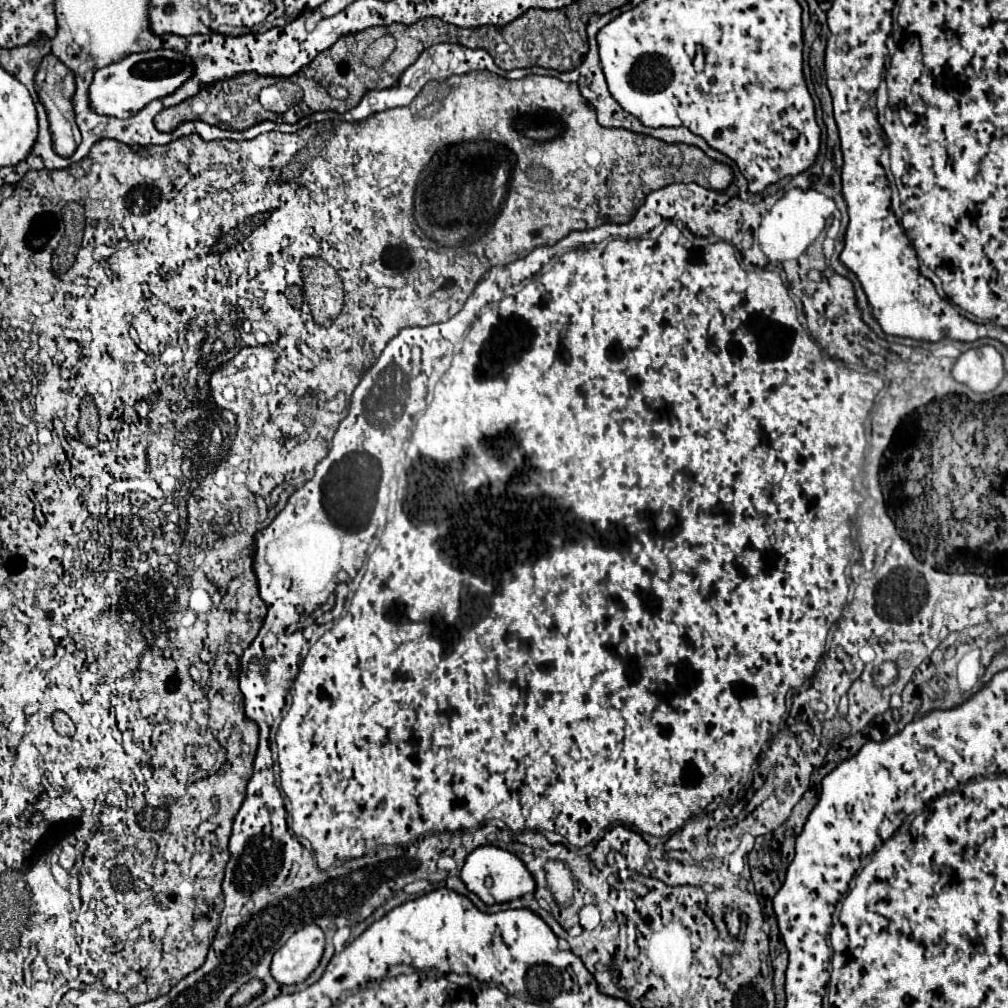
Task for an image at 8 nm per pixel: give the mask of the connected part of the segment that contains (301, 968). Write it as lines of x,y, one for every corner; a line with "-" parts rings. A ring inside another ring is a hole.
309,924
297,930
273,956
271,976
283,986
303,982
323,956
323,930

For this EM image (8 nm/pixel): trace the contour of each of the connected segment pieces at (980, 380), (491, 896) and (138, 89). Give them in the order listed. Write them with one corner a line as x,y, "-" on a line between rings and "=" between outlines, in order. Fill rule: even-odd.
993,346
971,348
955,360
953,378
977,394
995,390
1005,378
1003,358
=
479,846
477,850
473,850
467,860
465,866
461,870
461,880
465,882
465,886
475,892
485,904
503,904
503,902
511,902
517,898
523,898
525,894
533,894
537,884
533,874
525,868
523,860
519,856
515,856
513,852
507,852
503,848
497,846
-
491,876
493,878
493,886
487,888
485,886
485,878
=
169,48
129,54
123,60
113,62
95,72
93,84
89,88
91,108
97,114
131,118
133,114
137,114
137,110
143,110
149,102
175,94
177,88
181,88
189,78
193,78
193,70
195,70
195,62
191,58
185,58
185,54

